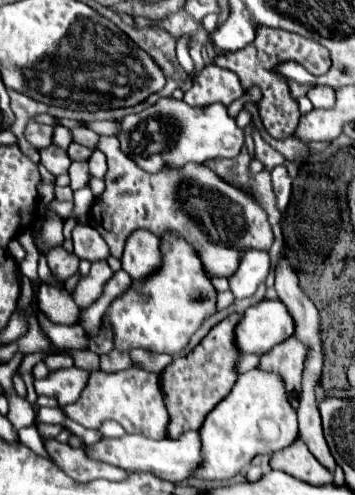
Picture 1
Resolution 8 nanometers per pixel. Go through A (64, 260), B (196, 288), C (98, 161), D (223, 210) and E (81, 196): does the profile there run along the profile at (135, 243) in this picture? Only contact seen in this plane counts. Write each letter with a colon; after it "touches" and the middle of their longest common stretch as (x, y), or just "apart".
A: apart
B: touches (156, 265)
C: apart
D: touches (134, 231)
E: apart

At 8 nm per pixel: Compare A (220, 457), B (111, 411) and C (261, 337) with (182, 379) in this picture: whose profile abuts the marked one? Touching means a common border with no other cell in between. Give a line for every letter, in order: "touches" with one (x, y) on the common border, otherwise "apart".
A: touches (217, 402)
B: touches (164, 404)
C: touches (233, 338)

